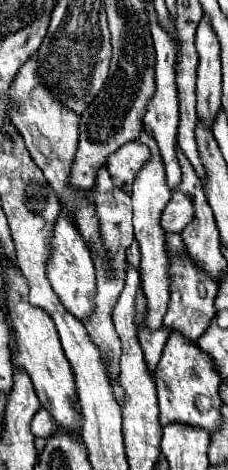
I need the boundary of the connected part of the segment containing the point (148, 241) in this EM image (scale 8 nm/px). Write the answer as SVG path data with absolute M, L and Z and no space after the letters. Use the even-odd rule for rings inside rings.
M145 127L137 139L137 143L143 143L149 147L151 157L149 163L145 163L145 167L141 167L141 171L137 173L137 179L133 183L133 227L135 227L135 239L139 241L139 249L141 249L141 279L143 279L143 291L147 297L147 327L149 329L159 329L163 325L163 317L167 313L167 305L169 305L169 263L167 263L167 251L165 251L165 233L161 231L159 225L159 217L161 211L165 209L165 205L171 199L171 191L165 183L165 167L161 163L161 155L157 151L157 143L153 143L153 137L147 135Z

